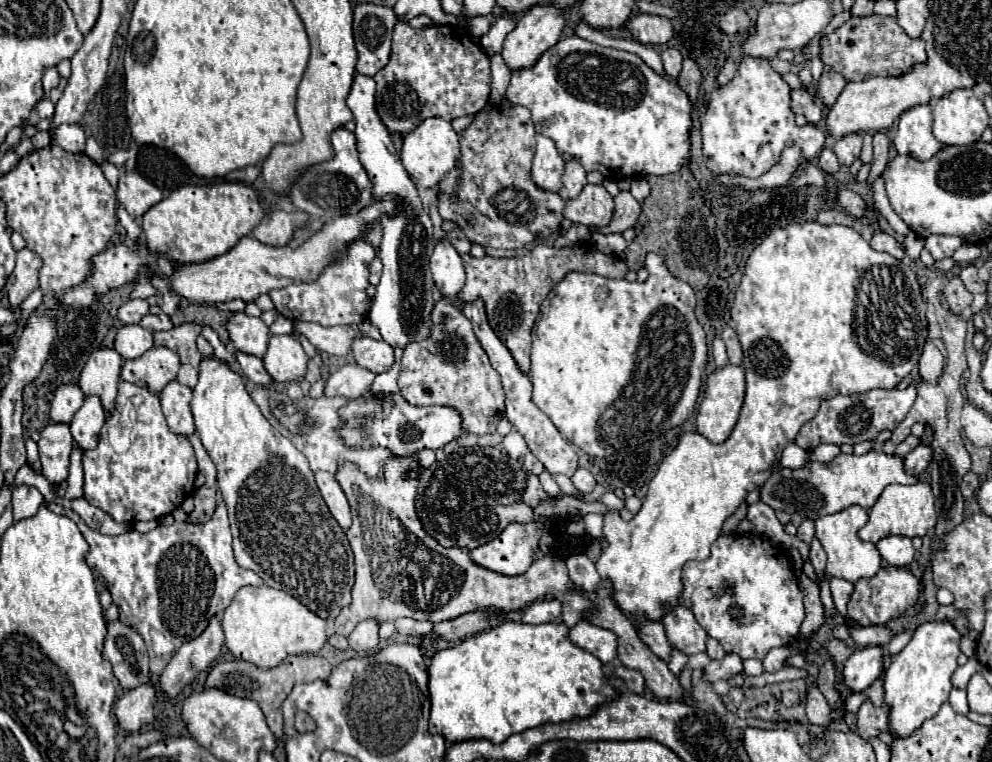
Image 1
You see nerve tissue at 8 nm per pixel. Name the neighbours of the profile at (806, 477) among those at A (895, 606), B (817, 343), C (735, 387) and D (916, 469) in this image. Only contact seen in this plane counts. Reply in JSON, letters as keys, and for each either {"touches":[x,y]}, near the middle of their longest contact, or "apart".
{"A":"apart","B":{"touches":[766,479]},"C":"apart","D":{"touches":[908,473]}}

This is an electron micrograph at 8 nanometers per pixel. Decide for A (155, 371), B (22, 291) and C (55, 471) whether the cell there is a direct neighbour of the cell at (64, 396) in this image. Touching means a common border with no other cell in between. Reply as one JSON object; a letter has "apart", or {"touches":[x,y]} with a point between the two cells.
{"A":"apart","B":"apart","C":{"touches":[60,423]}}

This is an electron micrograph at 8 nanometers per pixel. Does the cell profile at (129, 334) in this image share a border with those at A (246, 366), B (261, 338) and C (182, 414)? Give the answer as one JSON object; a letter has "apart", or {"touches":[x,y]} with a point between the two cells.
{"A":"apart","B":"apart","C":"apart"}

